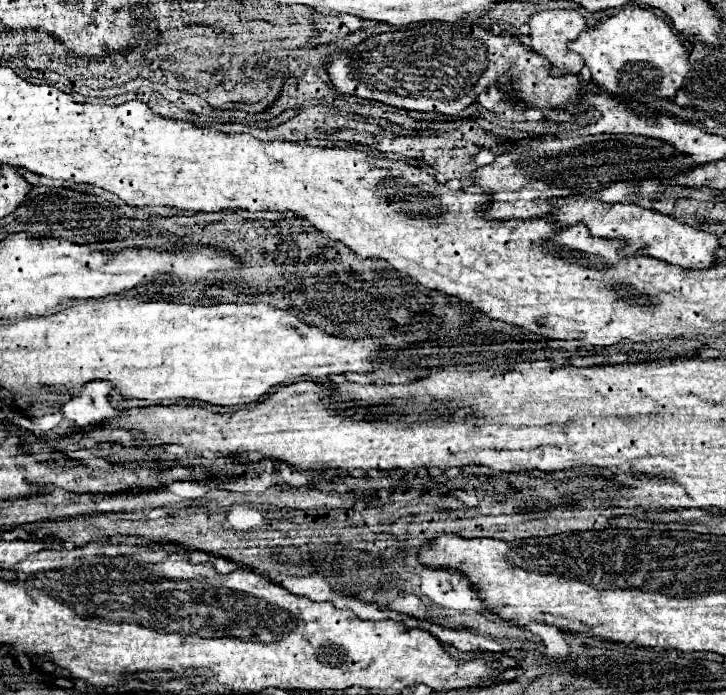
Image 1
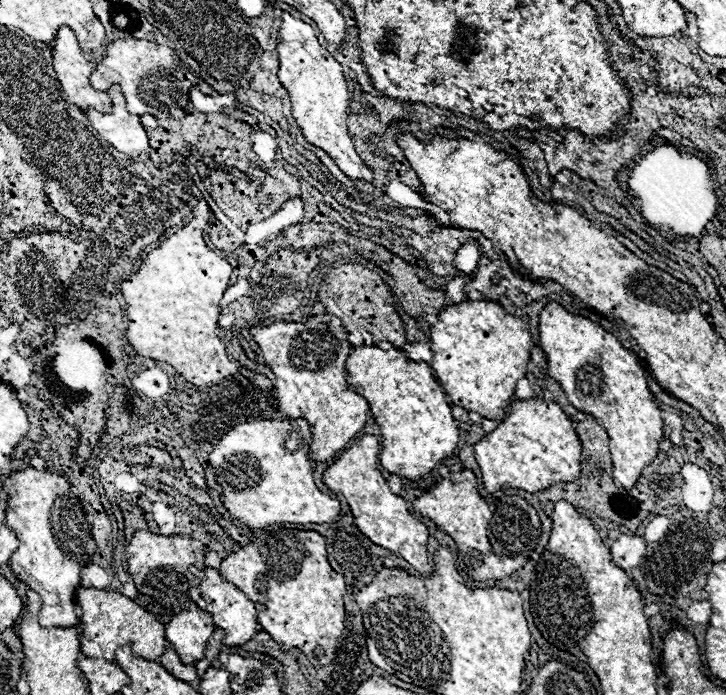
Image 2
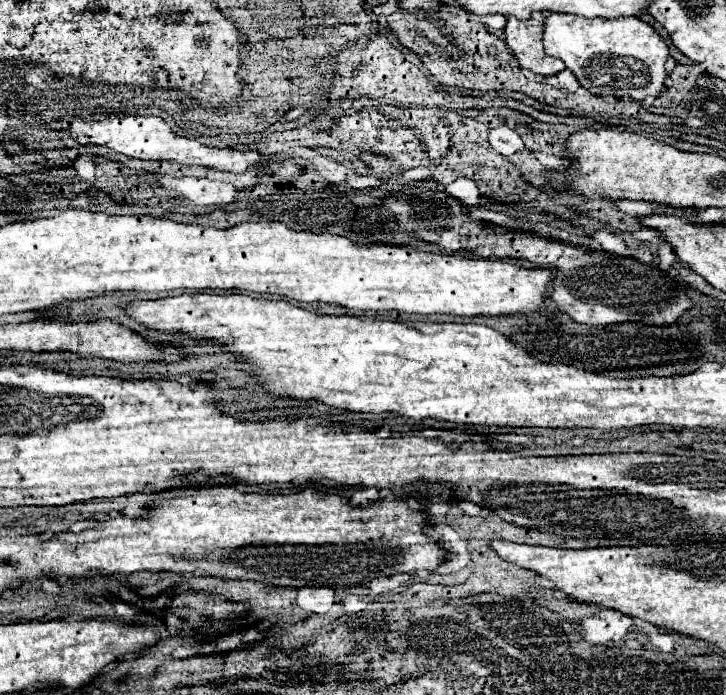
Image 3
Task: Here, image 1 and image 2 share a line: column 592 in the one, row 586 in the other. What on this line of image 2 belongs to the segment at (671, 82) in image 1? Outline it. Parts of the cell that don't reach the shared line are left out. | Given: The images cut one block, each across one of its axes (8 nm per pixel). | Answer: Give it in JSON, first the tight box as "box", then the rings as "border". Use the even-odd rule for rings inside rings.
{"box":[4,468,96,628],"border":[[[26,468],[4,476],[4,490],[8,494],[6,524],[18,536],[18,550],[10,556],[10,568],[36,594],[40,594],[42,608],[38,614],[44,628],[78,626],[76,590],[80,588],[80,572],[92,562],[96,544],[90,534],[90,524],[78,500],[72,500],[70,482],[62,476]]]}

